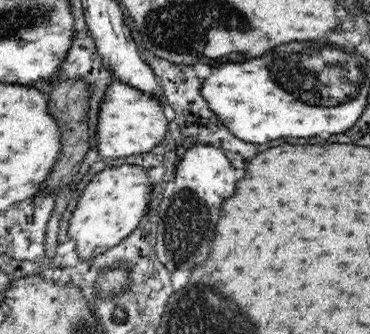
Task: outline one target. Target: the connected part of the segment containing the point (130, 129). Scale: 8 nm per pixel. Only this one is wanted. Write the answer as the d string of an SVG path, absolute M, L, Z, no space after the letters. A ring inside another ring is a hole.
M115 82L102 99L98 116L98 153L104 160L135 155L150 155L168 132L168 120L164 115L164 103L158 98L139 92L132 86Z

